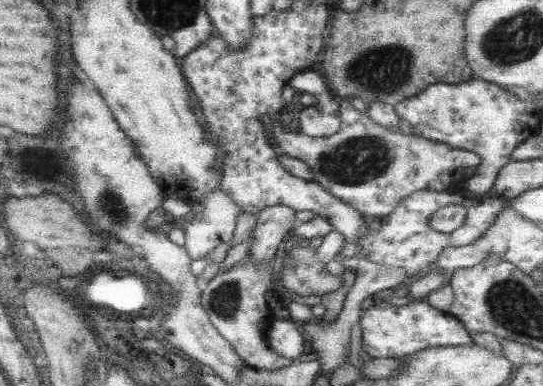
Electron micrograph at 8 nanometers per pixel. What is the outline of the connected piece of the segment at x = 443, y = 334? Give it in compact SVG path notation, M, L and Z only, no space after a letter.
M421 299L407 301L401 306L394 306L387 302L369 306L364 309L358 319L361 327L361 348L369 357L406 358L415 355L418 351L429 347L462 346L471 344L473 339L459 320L447 311L442 312L431 307Z

